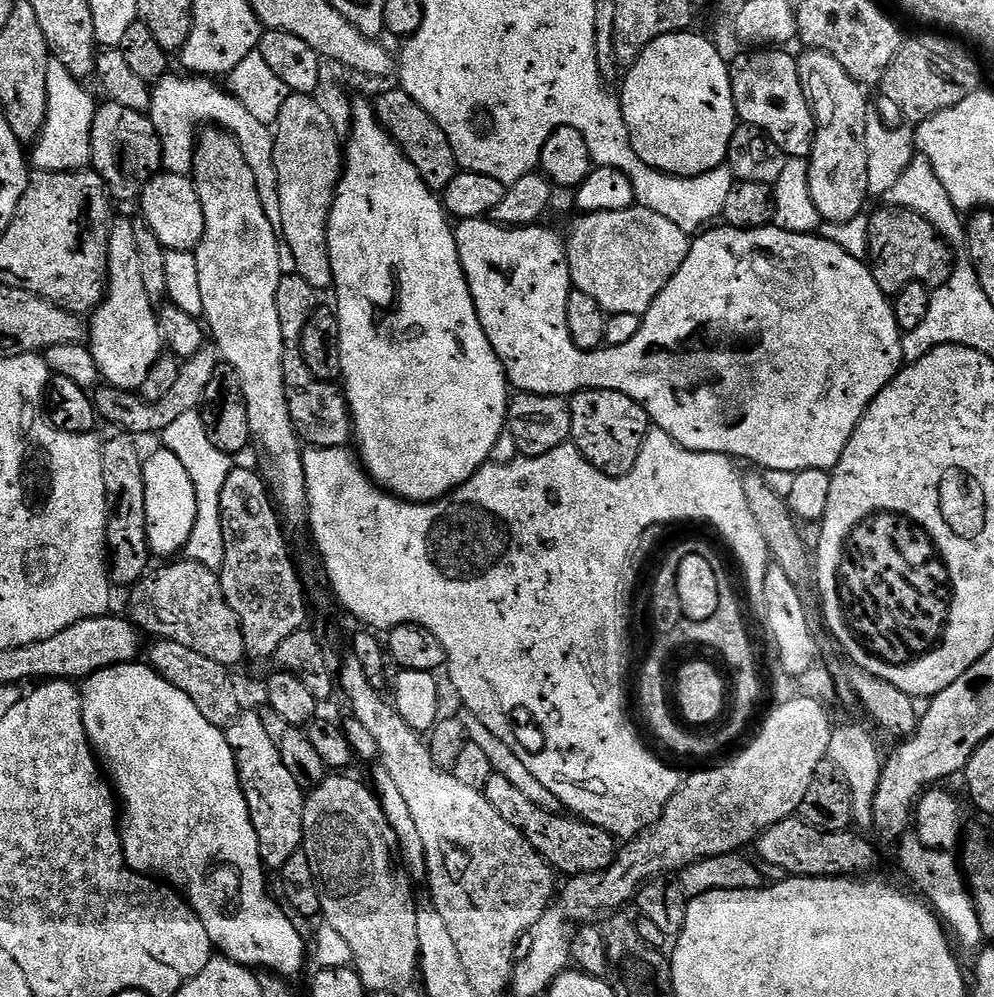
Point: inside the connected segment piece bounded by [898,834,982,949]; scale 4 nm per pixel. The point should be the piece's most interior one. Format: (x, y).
(942, 884)

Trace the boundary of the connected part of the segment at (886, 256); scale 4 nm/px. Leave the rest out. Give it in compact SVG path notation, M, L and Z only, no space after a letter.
M891 206L881 207L873 214L872 221L868 224L869 257L867 256L867 259L870 261L874 282L878 282L878 286L889 298L895 298L903 288L911 284L924 284L933 290L941 288L952 277L953 249L936 233L934 226L930 226L930 222L926 222L926 218L922 218L916 212L912 212L911 209Z

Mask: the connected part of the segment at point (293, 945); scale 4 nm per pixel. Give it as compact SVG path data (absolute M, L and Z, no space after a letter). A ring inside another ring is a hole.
M144 662L119 664L113 668L104 668L102 671L96 672L83 681L82 695L84 698L82 718L88 741L92 743L92 751L102 761L103 767L107 769L110 776L110 771L112 771L111 779L114 781L115 791L122 801L120 840L124 844L124 857L128 865L136 872L151 874L179 889L184 899L188 901L188 905L194 910L196 917L202 922L202 926L206 926L206 934L210 938L213 949L223 959L233 960L234 963L241 964L244 968L274 972L277 976L285 978L293 978L292 976L298 975L304 968L304 940L300 937L299 930L292 925L293 917L279 903L276 905L272 901L271 894L268 893L268 884L264 881L266 869L258 850L258 834L254 834L254 826L250 822L250 810L246 806L244 791L240 789L240 775L236 769L234 754L228 745L227 735L210 722L206 722L206 718L202 718L202 710L198 710L198 706L194 706L191 698L170 682L166 682L159 672L148 667Z

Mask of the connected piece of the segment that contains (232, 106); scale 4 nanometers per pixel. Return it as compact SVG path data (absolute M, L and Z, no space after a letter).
M208 78L184 79L188 80L169 79L167 81L167 84L169 83L168 132L166 128L166 142L162 146L163 171L188 176L192 171L192 157L198 139L198 129L201 126L223 128L238 142L242 154L246 154L246 162L250 162L250 170L254 170L254 178L258 182L258 190L266 214L272 221L279 221L282 202L278 194L278 182L274 170L273 129L269 125L258 122L258 119L254 118L229 91L221 85L221 89L216 85L219 83Z

